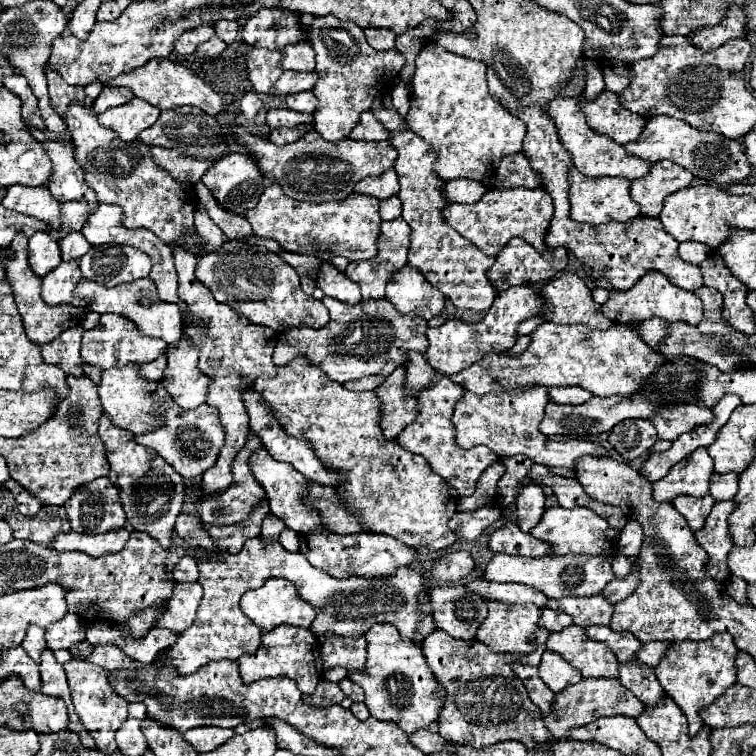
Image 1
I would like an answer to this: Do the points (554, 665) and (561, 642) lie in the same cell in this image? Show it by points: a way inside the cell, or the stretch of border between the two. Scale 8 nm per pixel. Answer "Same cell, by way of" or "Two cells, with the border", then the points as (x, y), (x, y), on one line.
Two cells, with the border (546, 650), (555, 651), (555, 653), (561, 655), (571, 667), (574, 667), (574, 670), (581, 672), (582, 678)

